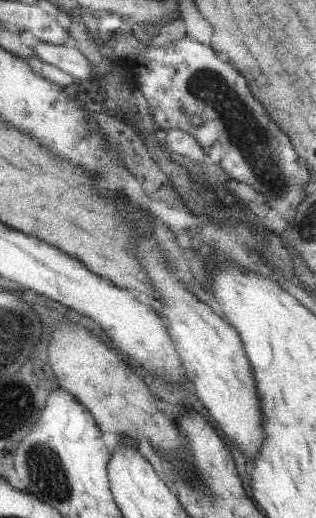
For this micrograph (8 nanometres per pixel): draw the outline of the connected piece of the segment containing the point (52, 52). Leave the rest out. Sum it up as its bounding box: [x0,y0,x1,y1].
[32,41,91,83]

